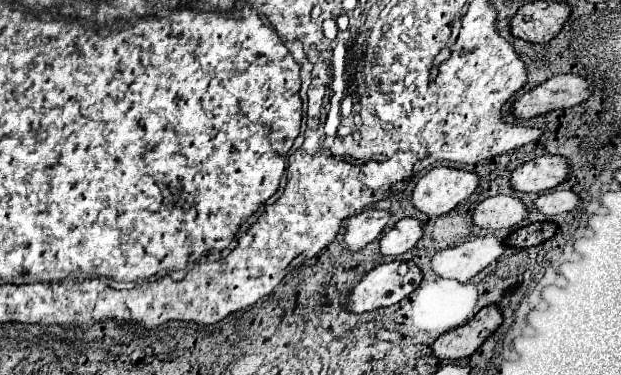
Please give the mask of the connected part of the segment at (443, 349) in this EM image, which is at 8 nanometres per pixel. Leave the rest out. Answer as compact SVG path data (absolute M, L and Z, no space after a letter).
M497 304L481 308L473 320L439 336L433 344L433 356L437 358L463 358L473 354L499 326L503 324L503 314Z

